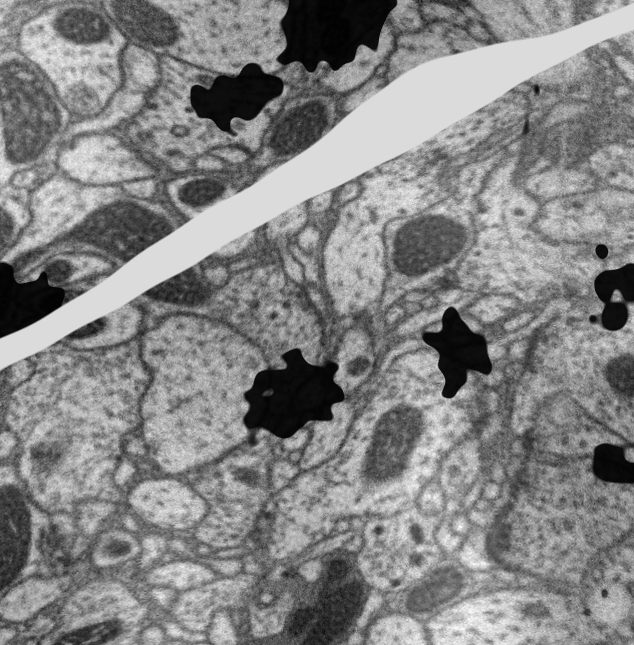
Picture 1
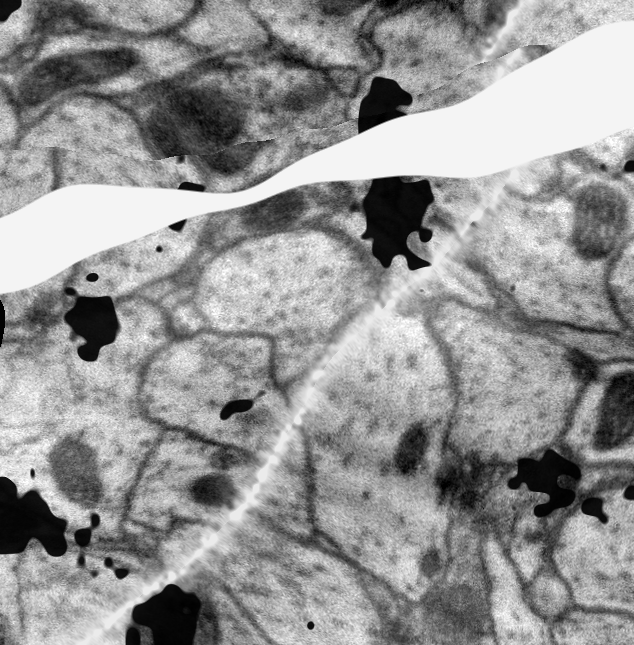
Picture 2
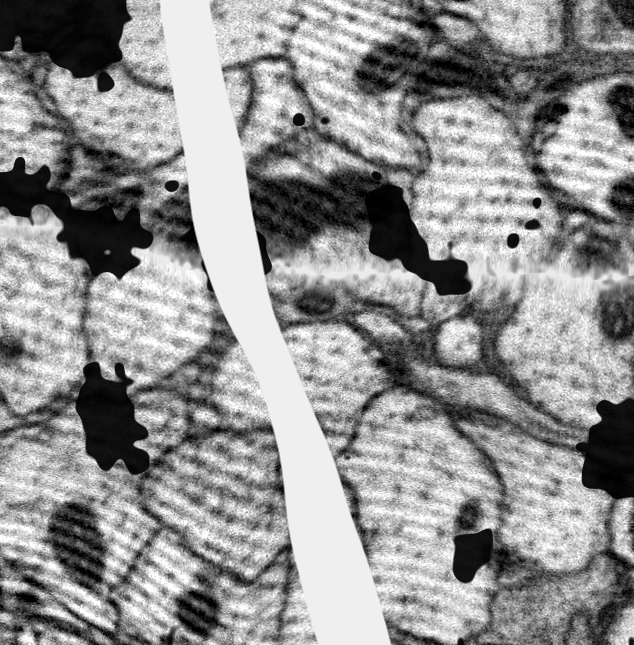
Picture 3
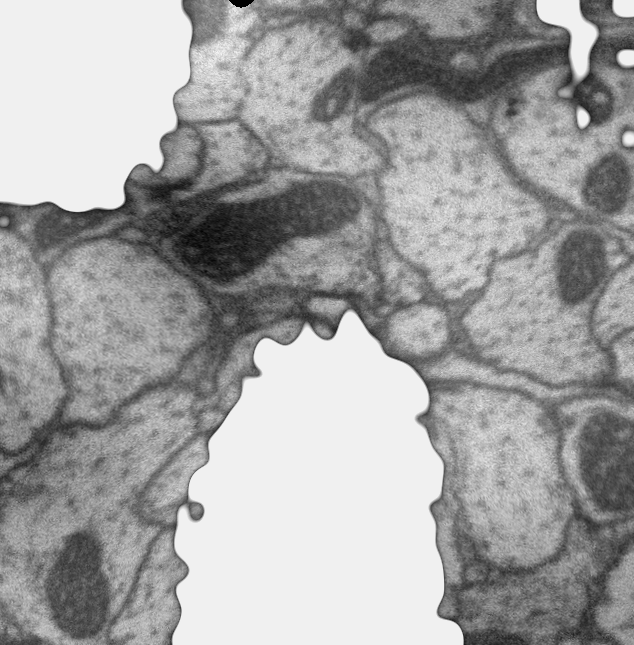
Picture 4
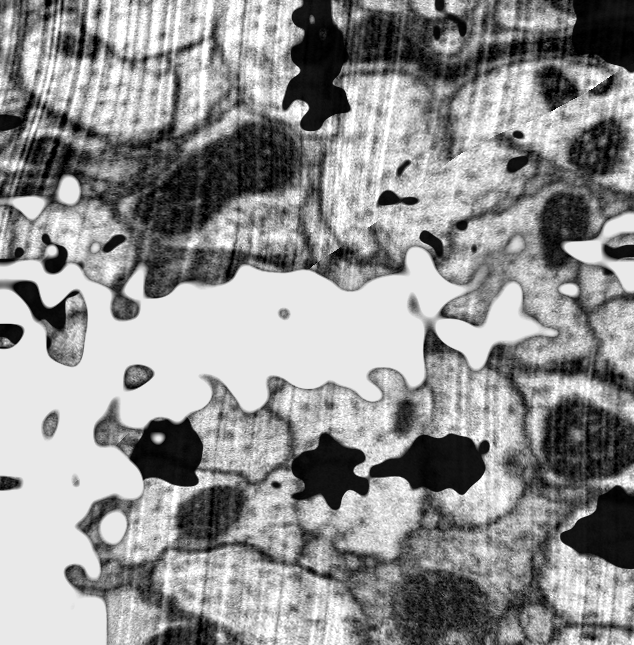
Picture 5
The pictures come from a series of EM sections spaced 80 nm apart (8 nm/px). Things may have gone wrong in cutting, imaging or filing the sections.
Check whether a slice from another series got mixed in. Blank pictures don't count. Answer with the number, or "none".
1

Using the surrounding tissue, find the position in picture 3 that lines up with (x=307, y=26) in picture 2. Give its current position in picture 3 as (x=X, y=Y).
(x=346, y=108)

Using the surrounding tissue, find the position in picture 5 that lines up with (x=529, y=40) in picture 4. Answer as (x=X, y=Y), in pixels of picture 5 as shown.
(x=510, y=32)

